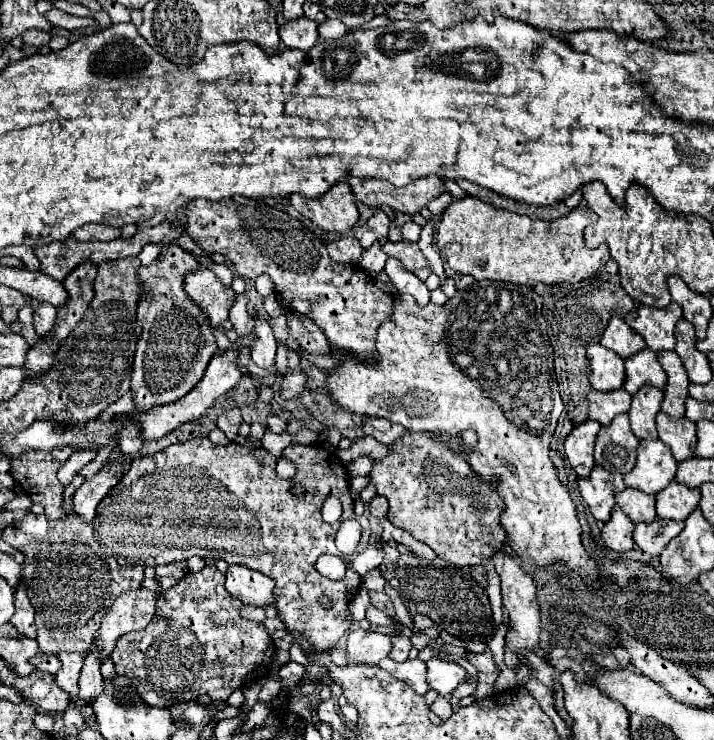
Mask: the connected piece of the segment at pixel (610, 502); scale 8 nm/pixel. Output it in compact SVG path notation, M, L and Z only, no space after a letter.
M601 466L593 468L593 474L589 478L579 480L579 492L583 500L589 504L591 514L597 522L607 522L611 518L611 510L615 508L615 496L617 490L625 490L625 482L621 474L607 472Z

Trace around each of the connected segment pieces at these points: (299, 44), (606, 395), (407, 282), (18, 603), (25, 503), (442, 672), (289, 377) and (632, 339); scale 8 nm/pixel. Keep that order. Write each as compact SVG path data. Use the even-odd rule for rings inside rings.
M305 16L295 18L295 20L279 26L279 36L287 48L297 48L303 52L311 50L319 40L317 22L305 18Z
M623 388L613 390L613 392L591 390L589 392L589 418L607 426L617 414L629 412L629 404L631 404L631 396Z
M389 258L385 264L385 272L391 278L393 286L401 292L401 294L411 294L421 306L427 306L431 302L431 292L425 286L425 282L421 282L413 272L405 270L405 266L397 260L397 258Z
M21 580L19 586L17 586L17 592L15 592L15 614L13 614L13 618L11 618L9 622L11 622L23 636L35 638L33 606L31 606L31 602L29 602L29 596L27 596L27 590L25 590L23 580Z
M21 494L21 496L17 496L15 500L11 500L5 508L7 510L29 510L33 506L33 500L27 496L27 494Z
M431 658L427 662L427 684L439 694L447 696L463 682L471 682L471 676L461 664L441 658Z
M289 370L281 382L281 396L285 400L295 398L303 392L303 388L307 386L307 372L305 370Z
M611 318L603 336L601 336L601 344L609 350L613 350L615 354L619 354L621 358L629 358L635 352L645 348L645 340L641 340L641 336L637 332L633 332L623 318Z

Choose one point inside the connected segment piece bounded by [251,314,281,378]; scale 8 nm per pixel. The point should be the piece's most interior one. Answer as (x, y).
(264, 344)

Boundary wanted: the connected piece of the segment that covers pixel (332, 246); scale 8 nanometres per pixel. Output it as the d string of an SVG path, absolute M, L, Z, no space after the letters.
M343 236L337 242L329 242L327 250L329 250L331 258L337 262L355 262L357 264L363 254L361 244L357 242L357 238L351 238L351 236Z

